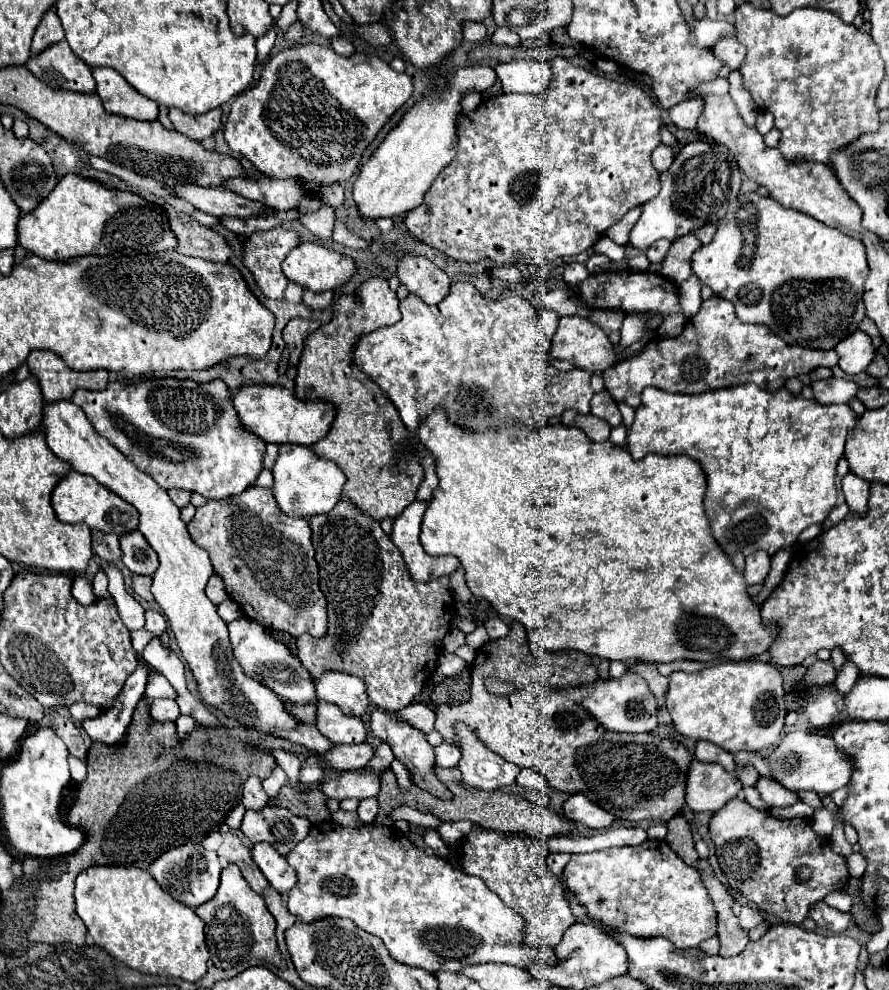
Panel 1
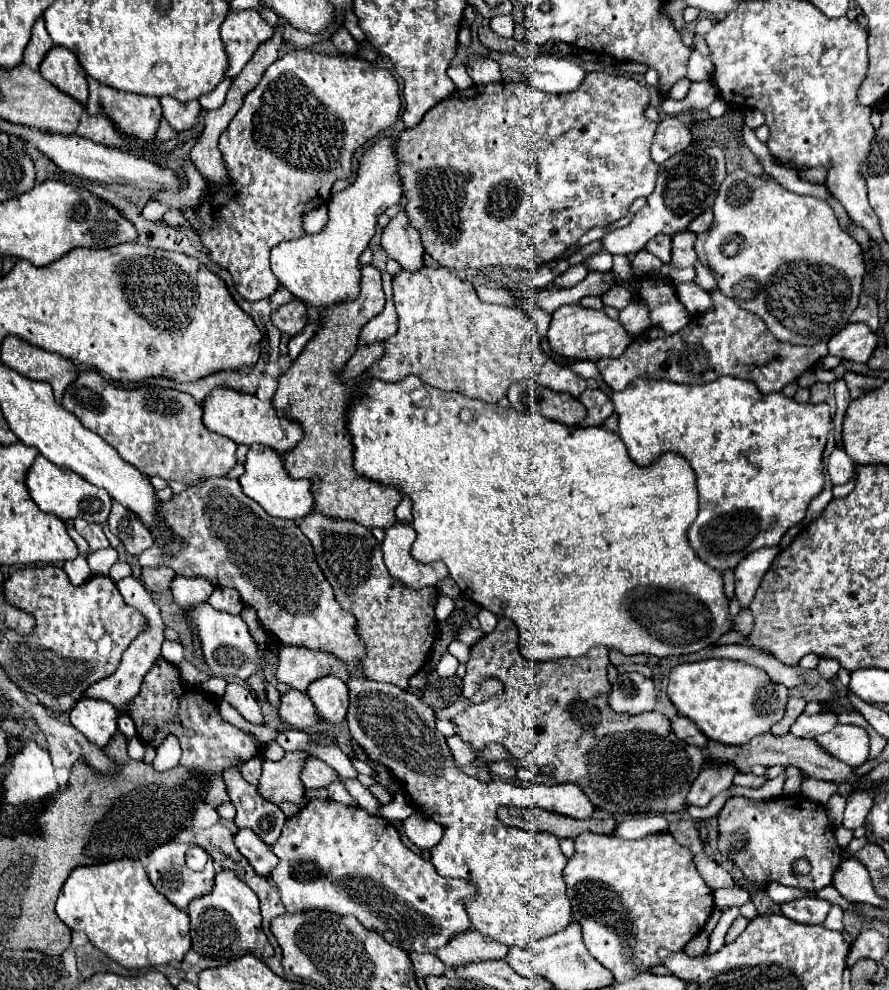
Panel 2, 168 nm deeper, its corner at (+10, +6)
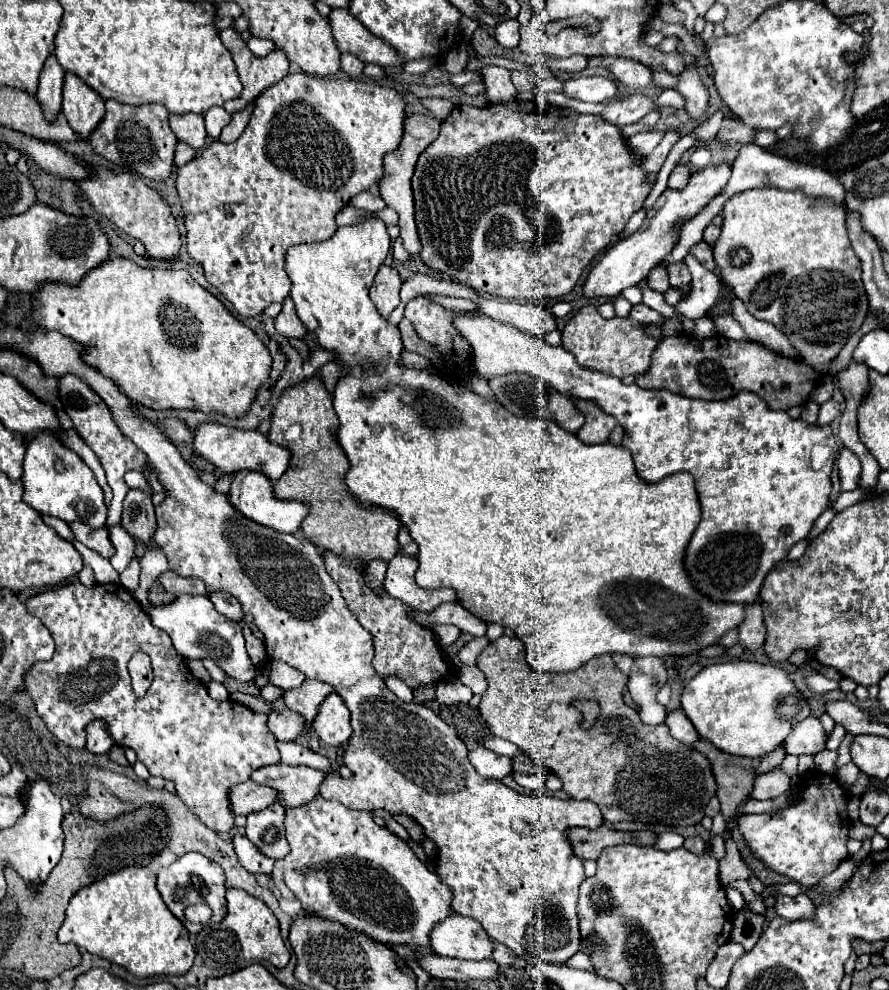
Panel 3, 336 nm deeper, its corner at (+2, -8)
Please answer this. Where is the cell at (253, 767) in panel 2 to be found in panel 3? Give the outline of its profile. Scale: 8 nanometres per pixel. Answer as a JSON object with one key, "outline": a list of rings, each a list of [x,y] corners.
{"outline":[[[280,762],[254,770],[250,780],[276,790],[276,800],[280,800],[284,808],[296,808],[318,794],[324,772],[310,766],[286,766]]]}

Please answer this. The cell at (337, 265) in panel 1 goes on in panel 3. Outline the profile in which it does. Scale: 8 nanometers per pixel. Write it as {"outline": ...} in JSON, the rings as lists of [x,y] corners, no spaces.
{"outline":[[[368,218],[360,224],[338,228],[336,234],[330,240],[324,242],[312,242],[312,244],[298,244],[288,250],[286,260],[286,272],[292,280],[292,300],[296,304],[296,312],[304,326],[312,330],[318,338],[318,344],[334,354],[334,360],[338,366],[342,366],[348,374],[342,376],[336,382],[334,388],[334,410],[338,414],[338,426],[336,426],[336,442],[344,450],[350,468],[344,476],[344,482],[352,496],[358,500],[362,508],[388,508],[406,528],[412,540],[418,544],[418,570],[416,570],[416,582],[420,588],[436,590],[436,588],[454,588],[458,602],[474,616],[482,618],[484,622],[496,622],[500,626],[512,628],[514,634],[524,642],[526,648],[526,660],[536,670],[546,672],[568,672],[576,670],[582,664],[586,664],[592,656],[598,654],[630,654],[630,656],[670,656],[670,654],[684,654],[694,656],[702,648],[716,644],[718,638],[738,628],[744,622],[744,606],[740,604],[712,604],[710,600],[704,600],[692,588],[692,582],[688,580],[682,556],[684,548],[688,546],[690,536],[694,534],[698,522],[700,522],[700,502],[698,494],[694,490],[694,478],[688,472],[682,474],[670,474],[668,478],[648,484],[638,478],[634,470],[634,462],[630,452],[624,446],[612,446],[612,444],[584,444],[576,434],[566,432],[556,422],[546,418],[522,418],[512,416],[512,412],[504,410],[494,400],[488,400],[484,396],[478,396],[476,392],[462,388],[460,384],[452,384],[444,380],[434,368],[416,370],[416,368],[404,368],[402,366],[402,334],[398,326],[390,324],[380,312],[376,310],[374,302],[368,296],[368,288],[372,286],[374,274],[384,264],[384,258],[390,252],[390,238],[386,234],[386,224],[378,218]]]}

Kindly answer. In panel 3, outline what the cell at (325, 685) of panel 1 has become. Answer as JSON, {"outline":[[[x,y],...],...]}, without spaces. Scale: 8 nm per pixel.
{"outline":[[[332,692],[324,700],[324,704],[320,704],[312,728],[316,730],[320,740],[326,742],[328,746],[342,746],[348,742],[352,734],[350,712],[336,692]]]}

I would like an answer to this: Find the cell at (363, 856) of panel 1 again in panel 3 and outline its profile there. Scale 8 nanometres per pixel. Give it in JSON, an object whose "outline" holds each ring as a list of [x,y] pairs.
{"outline":[[[316,796],[308,804],[286,810],[284,828],[286,840],[292,848],[292,852],[284,858],[284,882],[302,902],[302,908],[316,910],[320,918],[336,920],[386,944],[416,948],[428,946],[428,932],[432,930],[432,924],[436,924],[436,920],[444,920],[444,916],[452,912],[452,906],[448,904],[450,892],[444,884],[440,884],[440,878],[416,858],[404,840],[388,828],[378,826],[368,810],[352,810],[336,800]]]}

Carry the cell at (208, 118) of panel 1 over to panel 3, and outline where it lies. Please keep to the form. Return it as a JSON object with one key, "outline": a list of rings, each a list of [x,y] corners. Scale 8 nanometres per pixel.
{"outline":[[[172,114],[168,118],[172,132],[180,142],[186,142],[194,150],[200,150],[206,144],[206,128],[204,128],[204,116],[196,114]]]}

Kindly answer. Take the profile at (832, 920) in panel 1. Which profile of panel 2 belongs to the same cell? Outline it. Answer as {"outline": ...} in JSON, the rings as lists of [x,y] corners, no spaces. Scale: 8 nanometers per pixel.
{"outline":[[[798,898],[780,906],[782,914],[800,924],[822,924],[828,916],[830,902],[822,898]]]}

